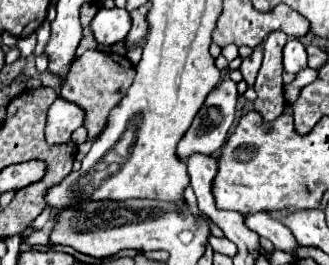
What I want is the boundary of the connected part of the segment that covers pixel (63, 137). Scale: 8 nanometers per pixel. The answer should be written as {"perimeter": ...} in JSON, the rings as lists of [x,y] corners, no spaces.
{"perimeter":[[[58,98],[48,110],[48,124],[46,124],[46,140],[50,144],[68,142],[72,132],[84,124],[84,112],[78,104]]]}

